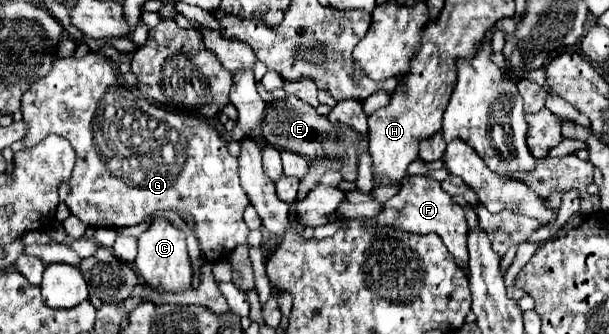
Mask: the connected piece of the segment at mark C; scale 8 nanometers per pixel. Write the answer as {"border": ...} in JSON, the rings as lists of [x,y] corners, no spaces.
{"border":[[[154,218],[138,236],[138,256],[134,260],[136,272],[140,274],[142,282],[158,288],[160,292],[186,292],[192,282],[192,266],[190,256],[186,250],[186,234],[176,228],[168,218]]]}

